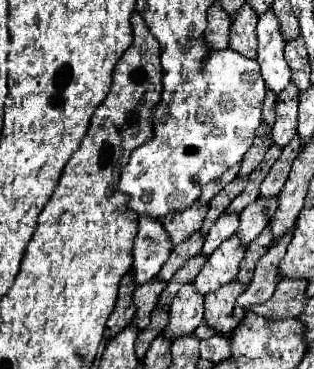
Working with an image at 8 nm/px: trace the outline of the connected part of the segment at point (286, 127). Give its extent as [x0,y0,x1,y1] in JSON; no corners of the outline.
[272,82,298,146]

